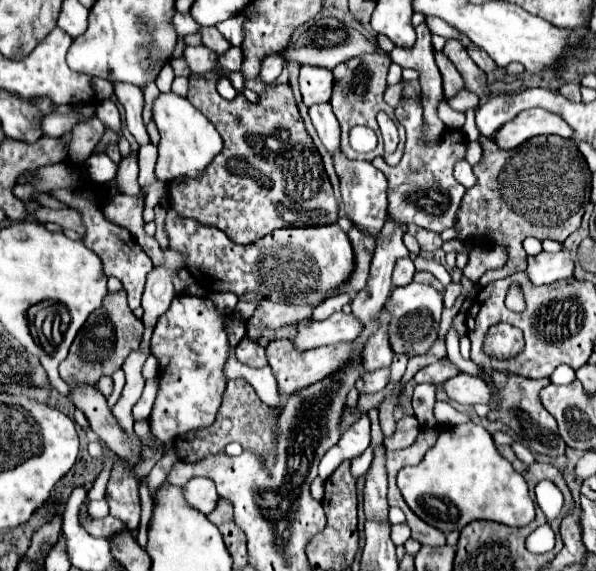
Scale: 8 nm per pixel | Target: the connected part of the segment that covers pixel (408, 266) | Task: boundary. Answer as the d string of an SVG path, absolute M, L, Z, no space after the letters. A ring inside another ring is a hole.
M399 258L393 270L393 286L407 286L413 280L415 266L411 258Z

